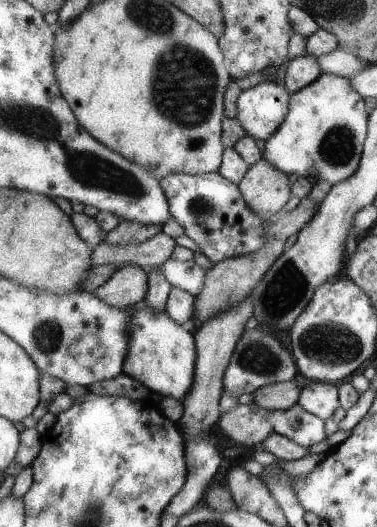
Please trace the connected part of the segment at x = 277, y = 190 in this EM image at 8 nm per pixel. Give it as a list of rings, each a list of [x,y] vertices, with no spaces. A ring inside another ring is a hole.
[[[260,158],[248,167],[237,187],[254,214],[271,221],[292,195],[287,178],[287,174]]]

